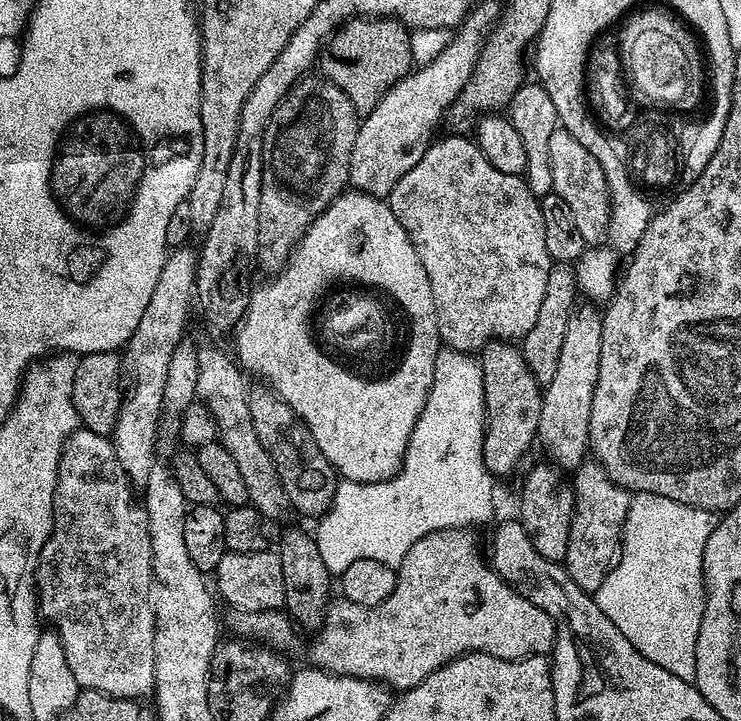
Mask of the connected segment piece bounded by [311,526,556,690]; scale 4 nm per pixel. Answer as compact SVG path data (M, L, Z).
M463 526L438 530L418 538L418 542L414 542L414 546L410 546L406 558L402 558L402 562L395 569L396 585L393 592L378 605L368 607L355 604L345 598L333 599L327 605L323 624L315 633L317 636L316 641L312 644L311 663L317 668L324 669L325 672L334 673L336 676L357 676L363 680L377 681L392 690L403 690L418 686L418 682L422 682L422 678L434 674L434 670L456 660L466 652L487 652L489 656L497 656L503 660L525 660L527 656L544 656L551 653L552 644L556 641L556 623L550 618L550 614L546 614L541 608L534 606L526 598L522 598L522 594L518 594L509 584L501 580L499 574L493 570L491 563L485 557L484 560L480 557L480 548L476 545L476 536L472 532L475 531L471 527Z

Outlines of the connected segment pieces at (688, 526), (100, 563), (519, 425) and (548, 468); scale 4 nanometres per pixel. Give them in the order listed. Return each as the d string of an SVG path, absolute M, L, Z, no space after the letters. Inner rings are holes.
M642 492L632 496L628 513L624 519L624 534L620 538L620 555L606 574L602 586L594 594L596 605L622 630L622 634L650 662L670 670L670 674L683 680L695 681L696 647L698 630L702 626L704 613L704 571L702 558L706 542L714 527L713 513L662 498L653 492Z
M83 426L76 429L70 434L70 438L64 443L64 449L60 455L58 462L58 478L56 479L56 489L54 490L54 518L52 519L52 532L48 535L48 540L42 546L40 557L36 560L36 594L38 597L38 616L41 621L49 620L51 627L59 633L62 642L62 649L66 654L66 662L73 671L74 678L77 680L81 689L93 688L99 692L104 692L107 696L117 696L118 698L126 698L127 700L140 700L144 695L151 693L155 686L155 658L154 658L154 634L156 633L156 615L154 614L154 606L152 605L152 551L150 550L150 530L148 529L148 512L145 510L143 503L138 502L138 496L134 493L134 485L129 480L126 470L122 470L122 466L116 461L116 451L109 437L102 434L94 434L89 428Z
M489 342L479 353L484 383L484 461L493 477L508 476L534 444L542 418L542 386L530 374L523 351L512 342Z
M551 462L544 463L534 465L524 480L524 489L520 492L518 519L523 524L534 550L538 550L542 558L560 562L566 554L570 538L574 493L571 483L565 478L561 469Z

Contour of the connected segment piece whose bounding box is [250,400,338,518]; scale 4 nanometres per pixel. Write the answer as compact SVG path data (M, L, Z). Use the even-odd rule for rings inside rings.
M284 400L280 403L280 412L250 412L250 422L254 422L258 442L262 442L266 454L270 454L278 470L278 478L282 478L282 486L290 498L292 508L300 511L304 516L313 516L313 518L323 516L332 505L338 473L322 454L322 450L318 450L303 420Z

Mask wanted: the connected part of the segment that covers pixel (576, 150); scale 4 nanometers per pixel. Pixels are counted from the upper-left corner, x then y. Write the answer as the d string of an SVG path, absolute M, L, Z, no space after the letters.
M557 126L554 134L550 134L550 174L552 192L560 195L570 206L577 232L585 245L599 245L607 237L612 217L612 196L608 192L606 174L602 174L598 158L594 158L594 154L590 154L590 150L586 150L586 146L582 146L582 142L562 126Z

